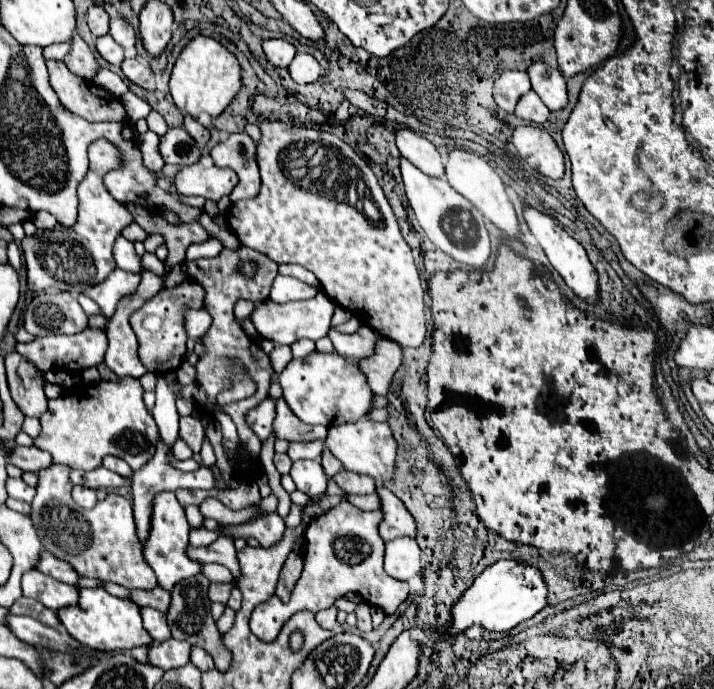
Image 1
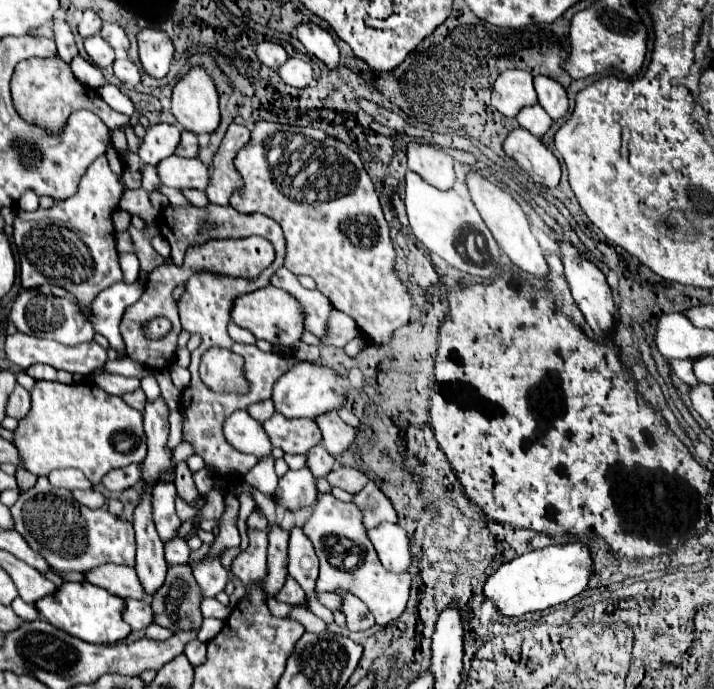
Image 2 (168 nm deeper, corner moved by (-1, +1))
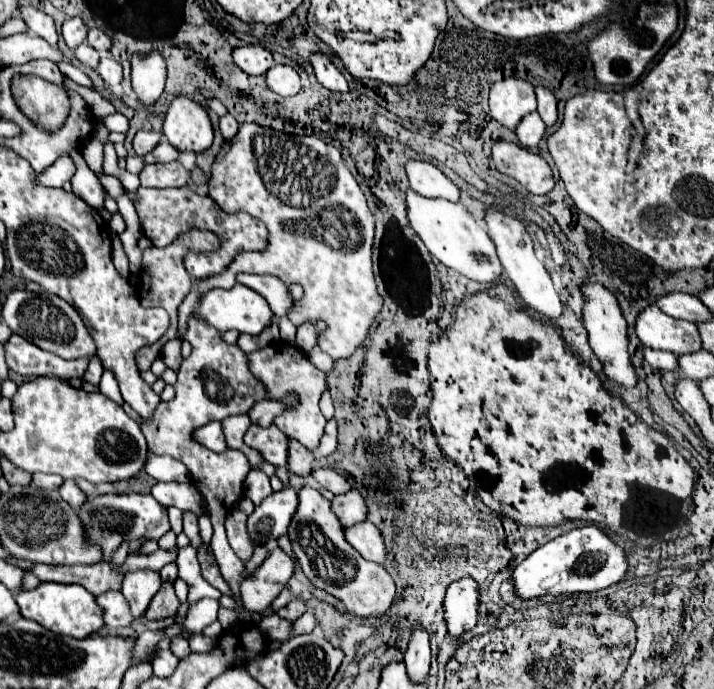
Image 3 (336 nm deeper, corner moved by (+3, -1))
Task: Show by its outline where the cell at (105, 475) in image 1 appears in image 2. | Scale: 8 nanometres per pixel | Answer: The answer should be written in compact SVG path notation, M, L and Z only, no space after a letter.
M66 468L66 470L54 470L50 472L48 480L58 486L58 488L66 488L66 490L88 490L92 488L92 482L88 482L88 478L84 478L84 474L80 474L80 470L74 468Z

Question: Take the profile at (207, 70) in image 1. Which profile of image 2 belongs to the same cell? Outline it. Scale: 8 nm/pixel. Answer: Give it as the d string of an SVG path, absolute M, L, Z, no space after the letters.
M192 66L172 88L172 114L194 134L214 132L220 124L220 94L204 66Z

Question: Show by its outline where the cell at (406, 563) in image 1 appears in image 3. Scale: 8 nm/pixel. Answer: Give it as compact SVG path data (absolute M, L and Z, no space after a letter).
M362 522L352 528L344 528L344 538L352 548L356 548L366 560L382 564L386 558L384 540L380 536L380 530L372 522Z

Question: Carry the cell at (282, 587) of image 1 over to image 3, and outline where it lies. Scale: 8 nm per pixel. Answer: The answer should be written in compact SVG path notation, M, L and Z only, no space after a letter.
M292 600L290 604L286 604L284 608L280 608L276 614L280 616L280 618L284 618L284 620L298 620L302 614L306 612L306 602L302 602L302 600Z

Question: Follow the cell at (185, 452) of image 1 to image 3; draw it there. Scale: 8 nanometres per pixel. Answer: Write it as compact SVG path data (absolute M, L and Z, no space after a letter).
M184 512L184 534L190 540L190 546L194 546L198 550L200 544L202 544L200 534L198 534L198 516L194 516L190 512Z

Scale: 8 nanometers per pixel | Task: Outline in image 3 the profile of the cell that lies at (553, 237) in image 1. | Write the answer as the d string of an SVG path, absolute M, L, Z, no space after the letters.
M586 282L582 286L582 292L586 296L586 306L584 306L584 316L582 316L582 322L584 322L584 328L588 330L588 338L590 338L590 348L594 350L594 354L598 356L598 360L602 362L602 368L604 368L604 374L624 386L624 388L634 388L636 382L638 382L638 376L636 376L636 370L634 370L634 364L630 360L630 354L628 354L628 334L626 334L626 320L618 308L618 302L616 298L612 296L612 292L608 292L602 284L598 282Z

